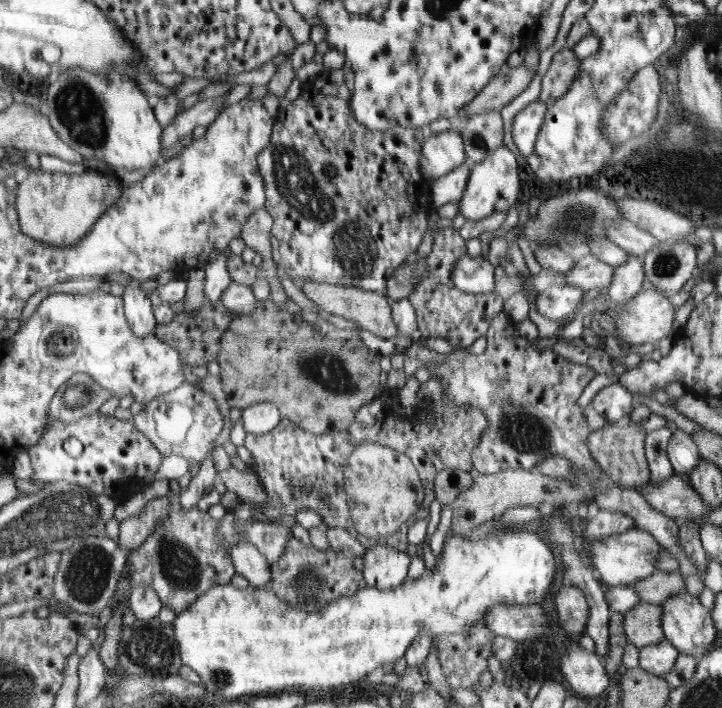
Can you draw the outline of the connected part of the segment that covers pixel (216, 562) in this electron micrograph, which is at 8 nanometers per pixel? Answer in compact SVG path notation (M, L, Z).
M170 501L168 512L148 539L128 553L124 570L130 572L130 586L152 586L163 606L181 613L215 586L230 584L235 566L230 552L222 545L222 538L232 546L239 543L239 538L234 538L230 513L226 512L221 520L215 520L208 511L200 512L197 506L188 511L182 509L180 501Z

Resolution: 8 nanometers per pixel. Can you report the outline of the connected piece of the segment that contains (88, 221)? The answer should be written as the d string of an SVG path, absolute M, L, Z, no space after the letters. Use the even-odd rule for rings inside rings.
M30 172L27 179L18 181L15 193L18 194L16 206L21 230L38 241L56 247L68 247L84 239L94 224L97 224L98 220L117 204L120 184L116 192L116 186L110 182L110 178L96 176L96 172L83 174L56 172L56 190L54 190L52 173L45 172L44 176L40 176L40 172ZM42 180L46 180L46 186L42 184Z

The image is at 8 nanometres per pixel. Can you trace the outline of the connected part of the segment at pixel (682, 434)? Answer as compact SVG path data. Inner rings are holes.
M676 429L667 446L667 455L676 474L691 474L698 466L699 452L692 436L682 429Z

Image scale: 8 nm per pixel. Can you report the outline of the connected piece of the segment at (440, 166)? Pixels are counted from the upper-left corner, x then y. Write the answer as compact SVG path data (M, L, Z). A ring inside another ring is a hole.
M453 129L431 134L430 137L426 138L426 142L422 144L422 174L425 174L428 180L433 181L468 162L463 142L462 134Z

